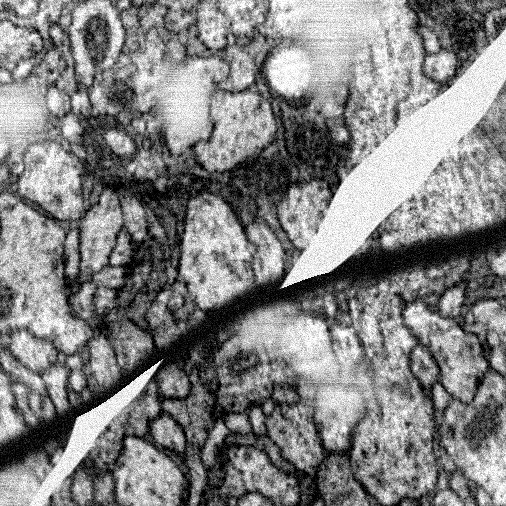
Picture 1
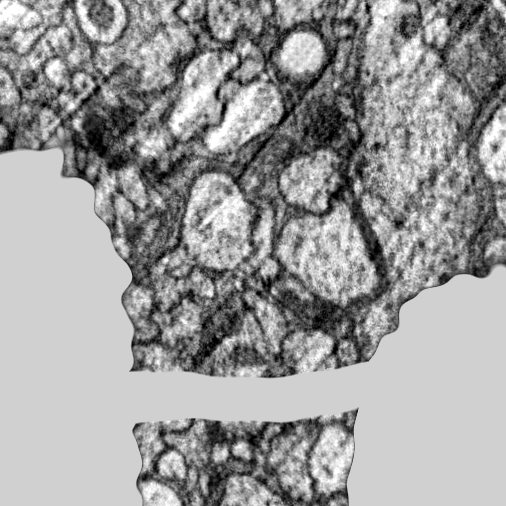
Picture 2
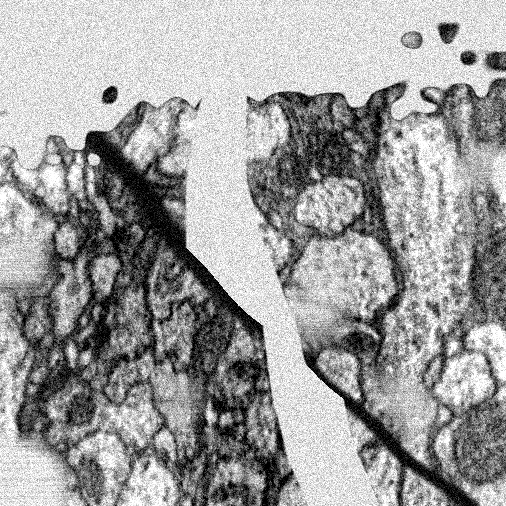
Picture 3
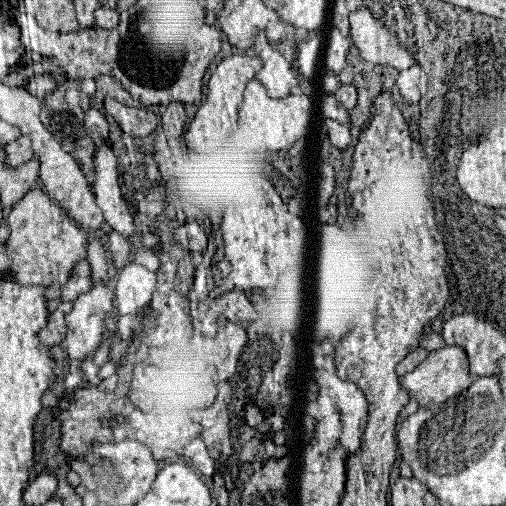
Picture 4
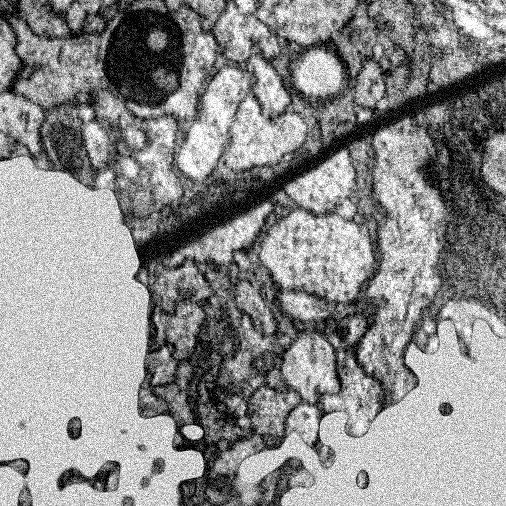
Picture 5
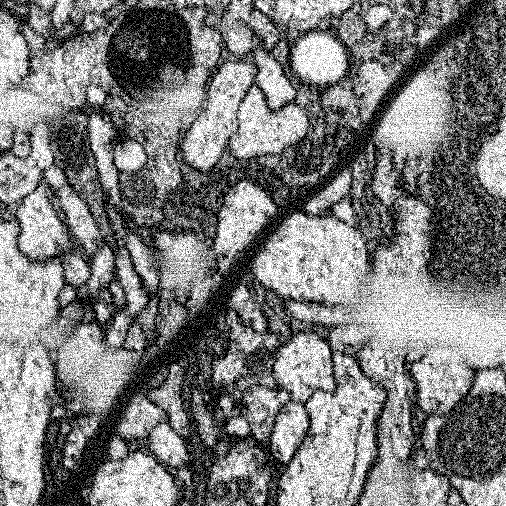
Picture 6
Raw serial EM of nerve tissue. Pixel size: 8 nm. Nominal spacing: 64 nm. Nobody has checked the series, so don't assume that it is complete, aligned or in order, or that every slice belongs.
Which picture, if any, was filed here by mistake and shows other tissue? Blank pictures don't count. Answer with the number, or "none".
none

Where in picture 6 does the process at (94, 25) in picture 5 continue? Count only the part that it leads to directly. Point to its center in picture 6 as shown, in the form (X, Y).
(92, 23)

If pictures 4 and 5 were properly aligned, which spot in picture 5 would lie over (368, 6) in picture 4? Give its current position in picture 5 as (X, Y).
(399, 29)

